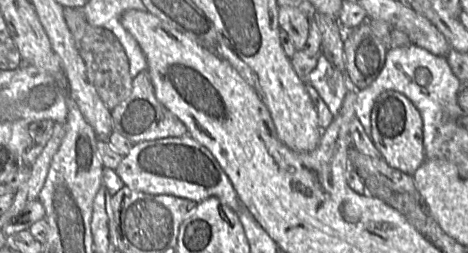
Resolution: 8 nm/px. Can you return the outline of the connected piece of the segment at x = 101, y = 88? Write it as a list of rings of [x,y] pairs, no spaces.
[[[87,19],[82,28],[77,28],[73,33],[73,37],[77,50],[85,62],[90,81],[107,108],[112,110],[129,95],[133,82],[129,61],[120,41],[110,30],[92,26]]]

